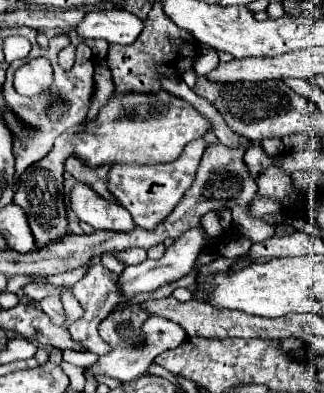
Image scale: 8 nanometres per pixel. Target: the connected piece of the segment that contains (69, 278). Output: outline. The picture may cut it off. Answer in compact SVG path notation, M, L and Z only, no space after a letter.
M86 267L68 271L68 273L60 273L60 275L48 276L48 283L52 285L74 285L78 279L82 279L82 275L86 273Z

